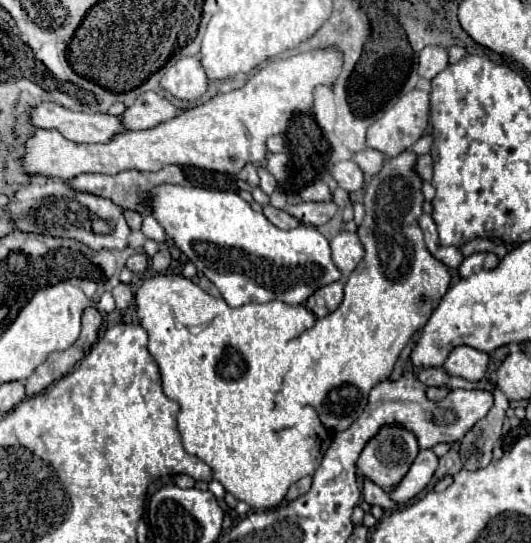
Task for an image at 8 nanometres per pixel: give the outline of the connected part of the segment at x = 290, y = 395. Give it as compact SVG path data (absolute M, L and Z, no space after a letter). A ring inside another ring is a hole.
M406 150L406 152L402 152L396 158L388 158L384 162L380 174L370 180L370 184L366 188L366 196L364 196L366 216L364 216L364 222L358 228L360 240L362 240L362 244L366 248L366 256L356 266L356 270L348 276L348 280L344 284L344 300L338 306L338 310L332 312L332 314L328 314L328 316L324 316L324 318L318 318L316 320L314 314L308 312L306 306L302 306L302 304L288 306L282 300L270 300L266 304L254 304L252 302L252 304L244 304L240 308L230 308L222 298L214 298L210 294L206 296L206 292L200 286L196 286L192 280L182 278L182 276L176 276L176 274L156 274L156 276L144 280L144 284L136 290L136 296L134 296L136 298L136 316L140 320L140 326L148 332L148 338L150 338L148 350L150 350L150 354L156 358L156 362L160 366L164 394L180 406L180 412L178 412L178 430L180 430L180 436L182 436L184 450L188 454L192 454L192 456L198 456L202 462L206 462L212 468L214 478L226 488L226 492L230 492L232 496L236 496L236 500L242 500L242 502L246 502L248 506L252 506L256 510L276 508L286 498L286 492L288 492L288 488L294 482L298 482L302 476L310 476L310 474L316 472L316 468L320 466L320 462L324 458L324 452L328 450L328 446L332 442L330 432L334 432L334 430L336 432L342 432L344 428L348 428L360 416L360 412L364 410L364 406L368 402L370 390L380 380L388 380L388 376L392 374L394 362L398 360L398 356L404 350L404 346L408 344L408 340L412 338L412 334L416 334L426 324L426 320L430 318L432 310L436 308L436 304L442 300L442 296L448 290L448 284L450 284L448 268L426 250L424 238L422 238L422 230L418 228L418 216L422 214L422 202L424 202L424 198L422 198L422 190L420 190L422 188L422 180L414 172L414 162L416 162L416 154L412 154L410 150ZM286 340L292 340L292 342L288 342L288 354L290 357L290 366L288 366L288 369L284 369L284 362L282 360L283 346L286 344ZM298 404L300 406L306 406L306 408L297 410Z

